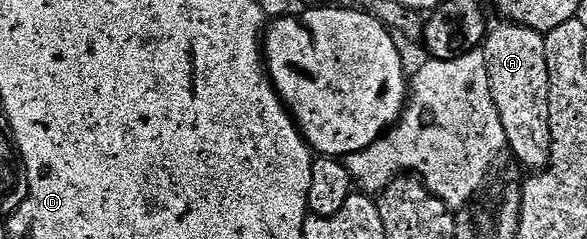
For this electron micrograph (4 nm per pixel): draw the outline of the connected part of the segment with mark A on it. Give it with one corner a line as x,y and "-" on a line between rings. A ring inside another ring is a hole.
511,22
494,23
487,29
482,43
482,51
486,58
486,66
490,74
492,97
496,103
498,114
502,118
502,130
508,139
508,148
528,170
543,170
548,167
552,157
552,135
550,134
550,74
546,66
546,46
544,36
528,28
525,24

